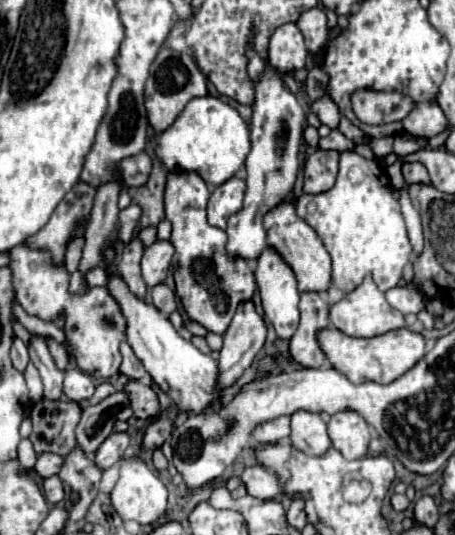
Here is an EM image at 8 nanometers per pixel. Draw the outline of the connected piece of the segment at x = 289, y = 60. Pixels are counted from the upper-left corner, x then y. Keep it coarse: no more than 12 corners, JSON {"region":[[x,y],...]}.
{"region":[[295,24],[279,26],[269,64],[281,72],[305,66],[309,50]]}

